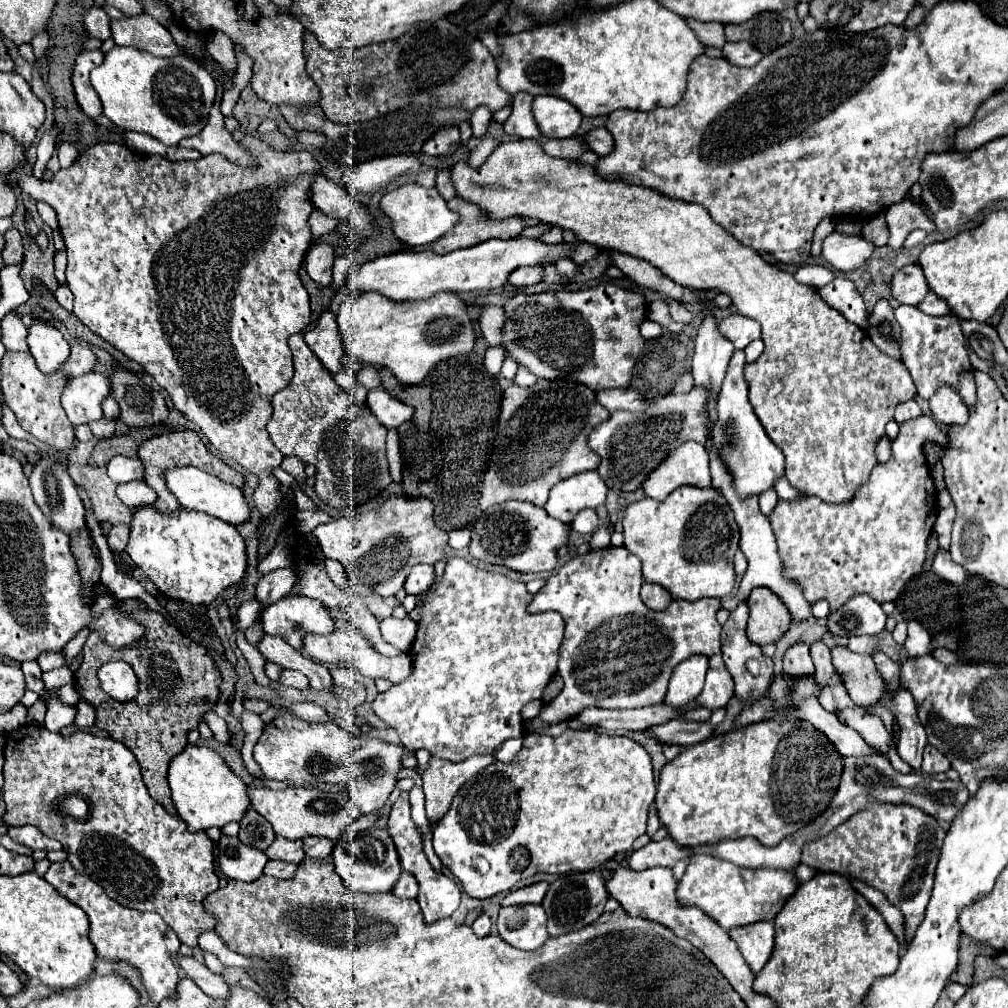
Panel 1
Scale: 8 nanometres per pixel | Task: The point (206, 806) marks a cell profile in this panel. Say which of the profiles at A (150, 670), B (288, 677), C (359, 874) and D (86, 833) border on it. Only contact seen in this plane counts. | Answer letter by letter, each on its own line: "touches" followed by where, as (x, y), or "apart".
A: touches (167, 781)
B: apart
C: apart
D: touches (187, 825)

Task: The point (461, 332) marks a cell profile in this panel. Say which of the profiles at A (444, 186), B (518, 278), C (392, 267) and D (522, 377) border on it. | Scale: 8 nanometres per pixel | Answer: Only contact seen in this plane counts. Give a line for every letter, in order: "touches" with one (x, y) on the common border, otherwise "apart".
A: apart
B: apart
C: touches (401, 300)
D: apart

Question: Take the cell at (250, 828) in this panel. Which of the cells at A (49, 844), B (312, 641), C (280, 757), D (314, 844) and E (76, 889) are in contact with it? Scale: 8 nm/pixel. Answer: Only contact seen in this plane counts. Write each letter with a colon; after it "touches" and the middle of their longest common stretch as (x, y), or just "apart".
A: apart
B: apart
C: apart
D: apart
E: apart

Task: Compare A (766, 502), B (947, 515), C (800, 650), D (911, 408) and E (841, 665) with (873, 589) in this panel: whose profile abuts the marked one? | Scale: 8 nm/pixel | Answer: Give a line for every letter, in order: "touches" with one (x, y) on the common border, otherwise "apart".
A: touches (774, 507)
B: touches (935, 519)
C: apart
D: touches (911, 419)
E: apart

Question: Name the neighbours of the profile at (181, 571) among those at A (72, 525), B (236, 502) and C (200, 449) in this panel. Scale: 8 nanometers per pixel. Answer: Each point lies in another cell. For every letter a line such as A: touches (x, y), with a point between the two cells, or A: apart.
A: apart
B: touches (209, 515)
C: touches (165, 512)

